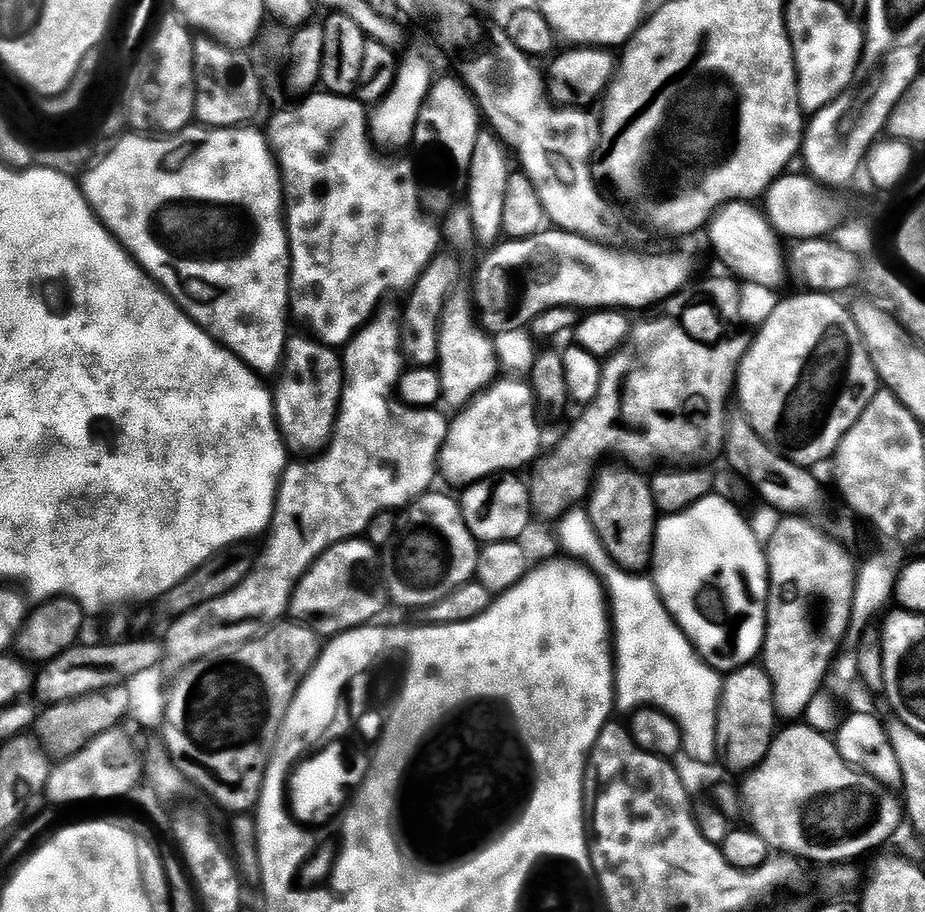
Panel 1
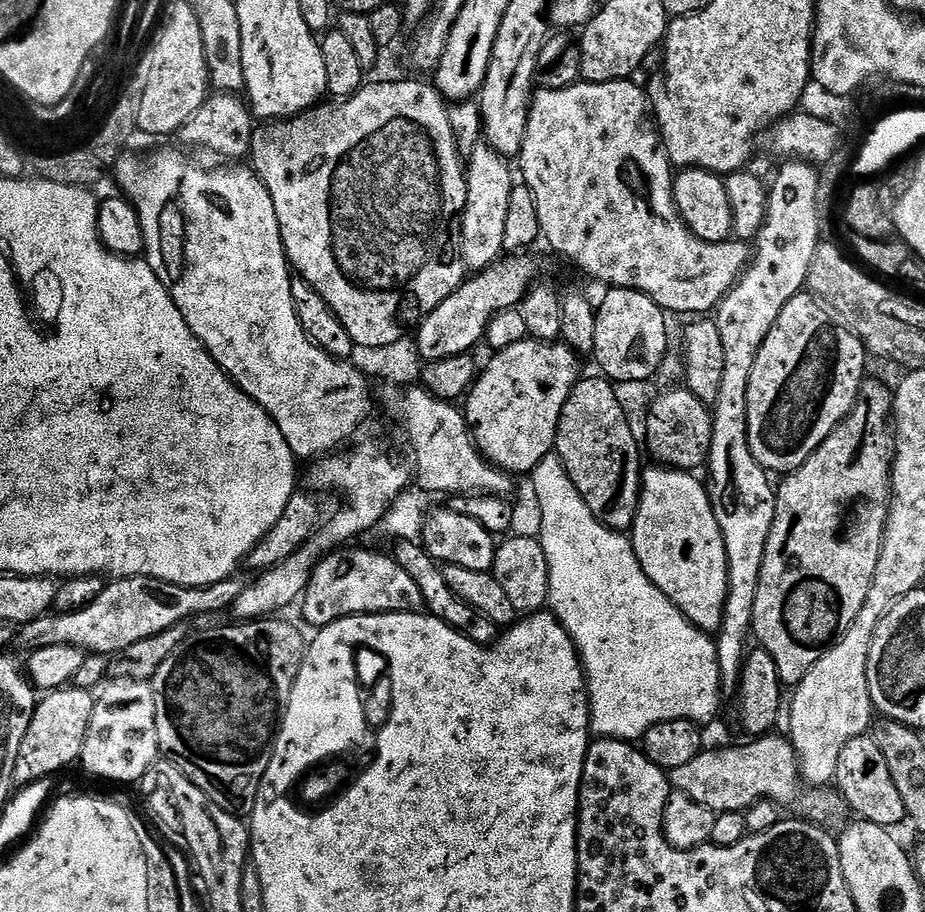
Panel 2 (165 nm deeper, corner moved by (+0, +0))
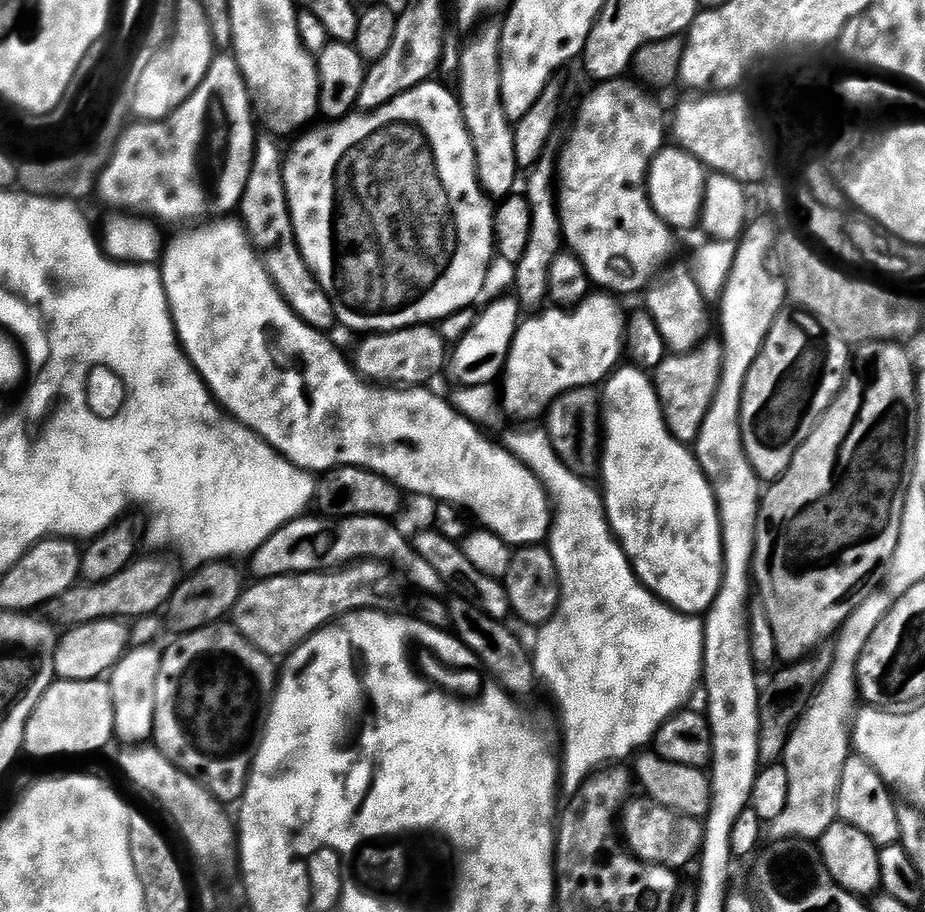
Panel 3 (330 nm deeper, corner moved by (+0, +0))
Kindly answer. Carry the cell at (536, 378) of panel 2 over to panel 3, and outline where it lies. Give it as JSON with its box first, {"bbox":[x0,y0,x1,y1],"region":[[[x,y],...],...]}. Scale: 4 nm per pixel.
{"bbox":[502,294,626,419],"region":[[[592,294],[575,310],[548,308],[521,323],[502,373],[502,408],[514,419],[543,417],[562,393],[599,385],[612,375],[626,342],[626,316],[612,300],[608,294]]]}

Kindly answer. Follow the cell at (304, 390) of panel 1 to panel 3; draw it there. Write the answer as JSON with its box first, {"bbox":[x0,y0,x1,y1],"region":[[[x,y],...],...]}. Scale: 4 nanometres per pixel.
{"bbox":[238,139,338,334],"region":[[[257,139],[256,155],[252,157],[252,173],[246,182],[244,197],[240,200],[238,209],[243,223],[257,249],[263,253],[262,259],[266,270],[272,276],[276,289],[284,295],[284,300],[295,310],[296,317],[316,328],[319,332],[328,334],[338,324],[332,299],[322,290],[316,280],[316,275],[306,266],[296,244],[294,226],[288,209],[288,199],[284,189],[284,162],[282,148],[275,144],[275,139]]]}

